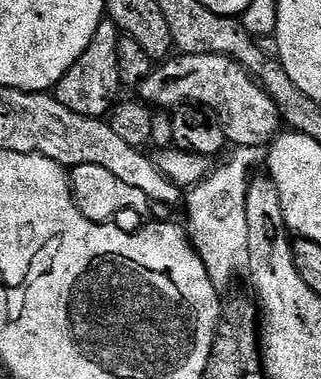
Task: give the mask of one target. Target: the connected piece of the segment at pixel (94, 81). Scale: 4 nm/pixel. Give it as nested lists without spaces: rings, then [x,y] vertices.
[[[105,18],[99,23],[97,34],[93,34],[93,42],[89,42],[85,54],[81,54],[81,58],[73,62],[71,69],[53,89],[53,96],[61,105],[71,110],[73,114],[89,117],[103,118],[112,111],[116,103],[115,95],[121,91],[117,70],[117,46],[120,39],[119,28],[112,20]]]

